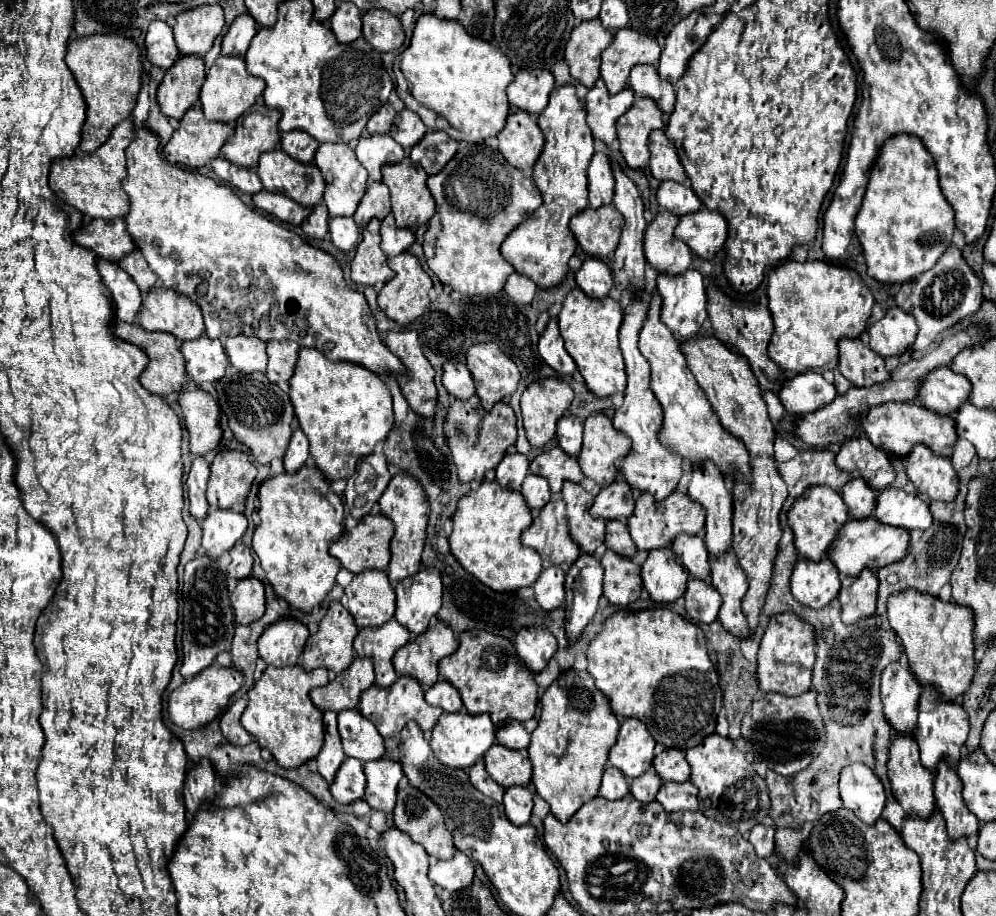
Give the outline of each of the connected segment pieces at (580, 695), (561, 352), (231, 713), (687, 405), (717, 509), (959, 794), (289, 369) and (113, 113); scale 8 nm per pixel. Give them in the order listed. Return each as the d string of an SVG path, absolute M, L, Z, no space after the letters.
M563 670L541 696L539 724L531 734L529 760L533 764L533 788L543 796L559 822L567 822L585 802L599 794L609 750L619 732L607 696L599 692L587 672Z
M551 320L545 328L545 332L541 334L539 354L561 376L573 376L577 372L577 364L573 362L573 358L567 354L565 346L563 346L563 338L559 334L557 320Z
M239 698L239 700L235 700L227 710L225 710L225 714L221 716L221 732L223 732L223 736L231 742L231 744L235 744L235 746L247 746L249 742L251 742L251 734L241 726L241 714L243 714L243 710L245 710L245 706L247 706L247 700L245 698Z
M653 292L647 320L643 324L643 330L639 332L639 350L651 364L651 390L663 408L663 426L659 428L661 444L669 452L681 456L683 460L693 462L693 466L711 460L725 476L741 474L745 478L751 478L749 454L745 450L743 440L739 440L721 426L719 416L715 414L711 402L707 400L707 394L697 384L693 372L689 370L685 356L679 350L677 338L661 322L659 314L661 300L659 294Z
M707 464L707 468L693 468L693 480L687 492L705 508L705 544L713 558L731 550L731 518L733 496L725 486L725 476Z
M941 760L937 768L935 798L937 808L943 812L951 838L973 836L979 830L977 816L963 802L963 782L959 780L955 766L951 766L947 760Z
M271 340L267 342L267 354L269 354L269 380L281 382L289 380L295 372L297 358L299 358L299 344L293 340Z
M93 34L71 40L67 44L65 62L73 72L87 102L87 120L83 126L83 134L81 134L83 140L79 144L79 150L95 152L107 140L111 128L121 120L129 118L135 108L135 100L143 76L141 52L129 38L115 34Z

